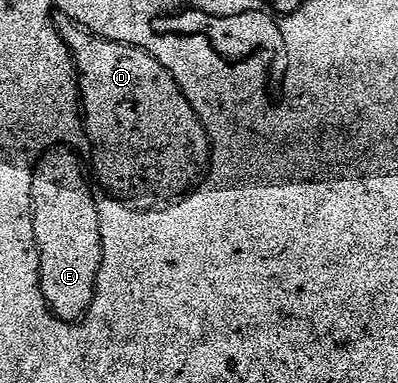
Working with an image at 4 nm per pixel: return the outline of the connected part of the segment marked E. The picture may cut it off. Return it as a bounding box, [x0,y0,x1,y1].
[31,145,105,323]

